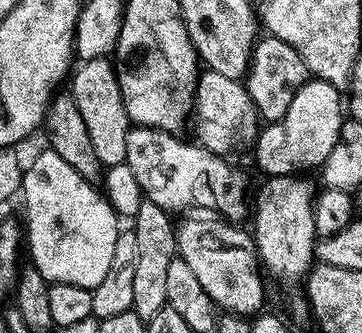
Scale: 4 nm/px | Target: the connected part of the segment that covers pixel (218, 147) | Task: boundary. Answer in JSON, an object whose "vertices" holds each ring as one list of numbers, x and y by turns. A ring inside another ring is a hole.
{"vertices":[[205,69,196,79,194,97,194,126,196,122,195,141,210,152,221,156,231,155,231,150,239,146,251,147,257,139,258,115,256,105,248,95,247,85,243,81,222,76,218,72]]}

